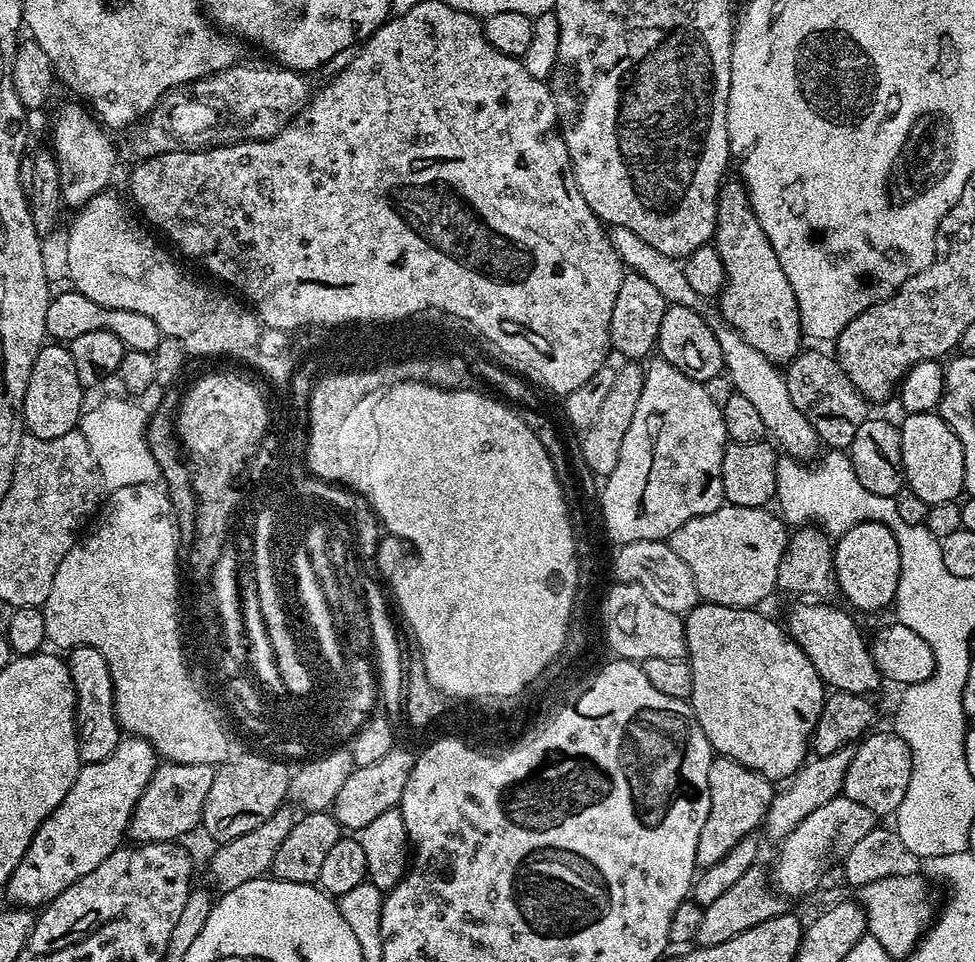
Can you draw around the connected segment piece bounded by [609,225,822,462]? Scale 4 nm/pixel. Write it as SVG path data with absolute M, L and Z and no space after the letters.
M613 225L609 229L609 236L615 252L619 254L620 260L629 271L634 271L651 282L658 290L658 294L662 294L662 298L669 305L677 304L692 308L708 323L710 330L714 330L714 338L718 338L718 346L722 346L726 375L731 380L733 389L740 392L742 398L750 398L751 404L758 409L767 435L773 436L771 439L778 445L779 451L785 457L801 462L815 461L822 448L820 439L814 426L810 426L810 422L802 414L802 410L798 410L798 406L790 402L790 390L784 381L784 372L758 350L754 350L736 330L726 323L713 305L712 308L708 305L711 303L707 299L694 294L694 289L690 287L684 269L677 259L662 254L649 243L642 241L638 234L634 234L632 230L625 227Z

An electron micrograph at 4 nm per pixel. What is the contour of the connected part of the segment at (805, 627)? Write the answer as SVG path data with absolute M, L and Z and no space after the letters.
M804 602L788 616L786 631L792 641L810 658L814 670L829 689L868 696L882 685L880 671L874 666L869 641L855 615L847 616L840 608L831 608L828 602Z

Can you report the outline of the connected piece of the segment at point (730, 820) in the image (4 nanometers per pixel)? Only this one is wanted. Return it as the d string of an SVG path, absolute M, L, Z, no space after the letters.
M716 756L710 766L710 814L698 838L697 869L703 870L722 862L742 838L753 835L764 823L764 815L772 804L773 781L734 762L728 756Z

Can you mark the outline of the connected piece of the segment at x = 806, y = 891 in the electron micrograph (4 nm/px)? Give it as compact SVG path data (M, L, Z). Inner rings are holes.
M846 795L826 802L826 806L808 814L785 840L779 841L780 853L776 865L770 868L775 891L785 898L810 895L823 882L824 872L830 871L832 864L843 862L854 850L854 842L866 838L877 827L878 817Z

